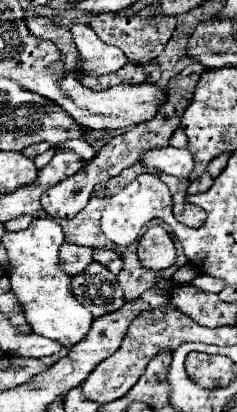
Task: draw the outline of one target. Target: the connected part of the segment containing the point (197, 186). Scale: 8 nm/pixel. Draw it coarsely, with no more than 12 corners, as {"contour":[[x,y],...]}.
{"contour":[[203,173],[187,189],[189,195],[205,193],[213,185],[213,177]]}

